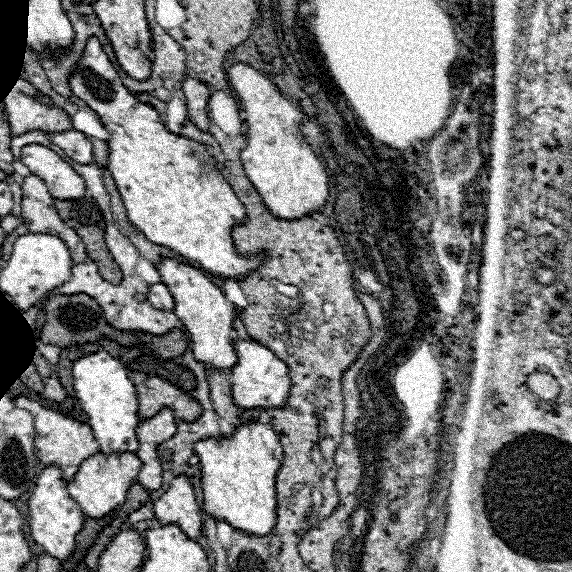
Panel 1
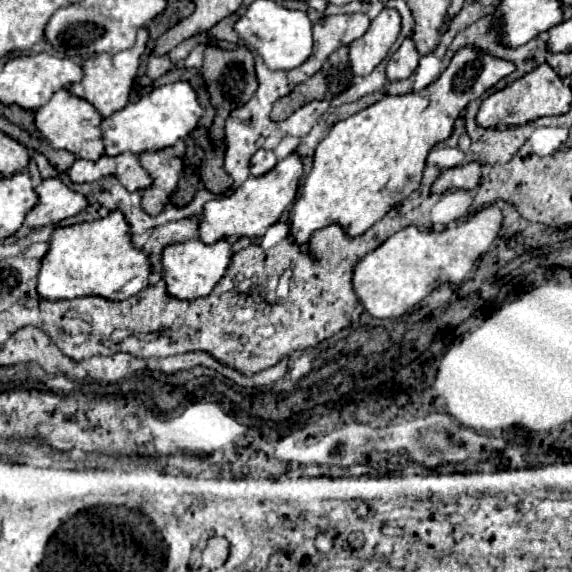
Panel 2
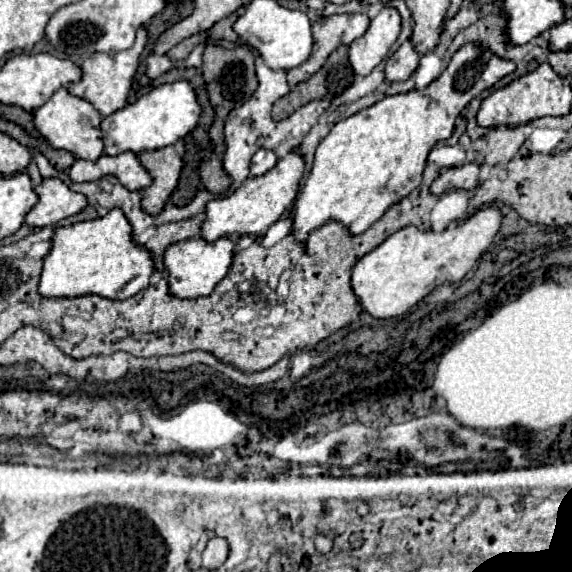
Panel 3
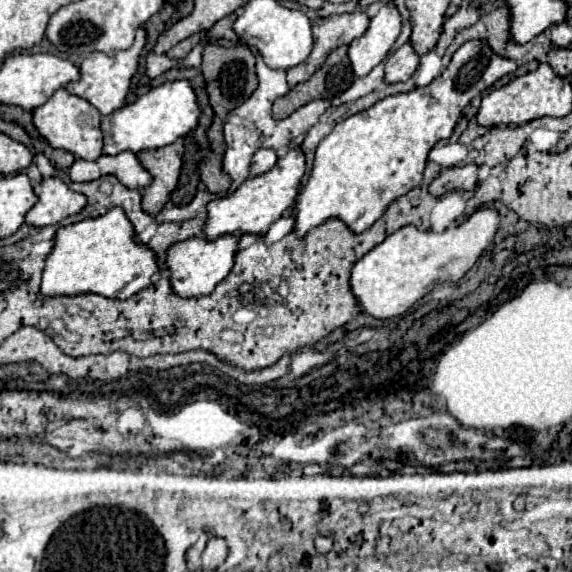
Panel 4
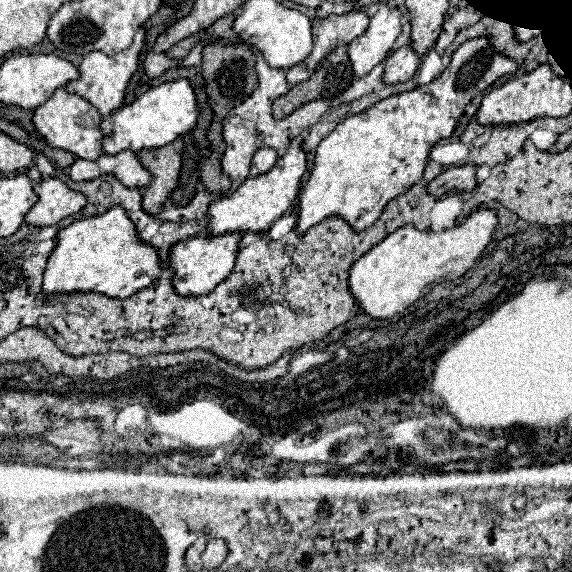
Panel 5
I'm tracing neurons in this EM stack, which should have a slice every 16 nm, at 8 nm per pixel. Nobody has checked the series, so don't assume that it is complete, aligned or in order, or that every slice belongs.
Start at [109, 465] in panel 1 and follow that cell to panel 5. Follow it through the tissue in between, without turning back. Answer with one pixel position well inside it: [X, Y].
[68, 122]

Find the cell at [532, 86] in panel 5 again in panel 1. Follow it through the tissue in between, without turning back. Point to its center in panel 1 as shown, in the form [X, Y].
[122, 10]

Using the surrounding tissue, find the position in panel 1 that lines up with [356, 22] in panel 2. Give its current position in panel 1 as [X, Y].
[31, 188]

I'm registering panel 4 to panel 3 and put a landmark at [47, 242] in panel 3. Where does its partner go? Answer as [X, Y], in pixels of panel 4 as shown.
[47, 242]

